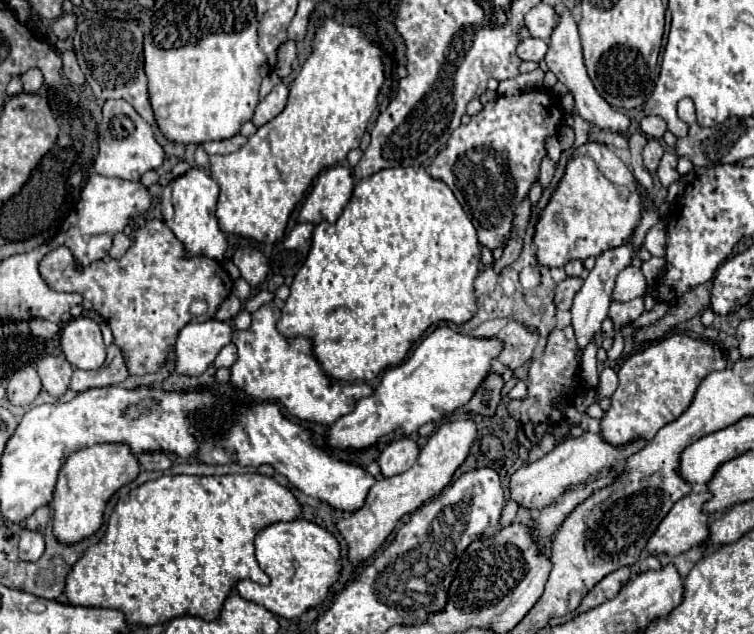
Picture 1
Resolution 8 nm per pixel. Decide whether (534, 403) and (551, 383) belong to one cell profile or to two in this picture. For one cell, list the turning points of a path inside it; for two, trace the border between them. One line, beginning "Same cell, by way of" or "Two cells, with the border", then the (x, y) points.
Same cell, by way of (535, 404), (543, 391)

